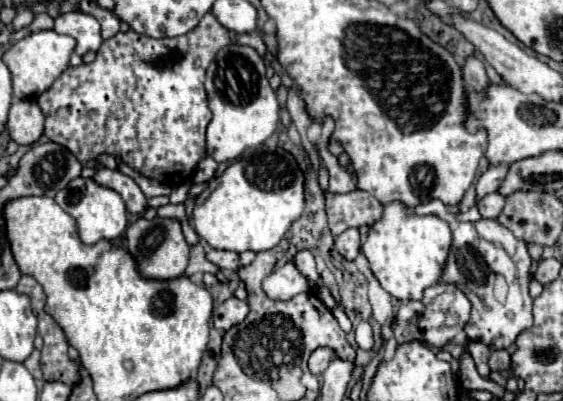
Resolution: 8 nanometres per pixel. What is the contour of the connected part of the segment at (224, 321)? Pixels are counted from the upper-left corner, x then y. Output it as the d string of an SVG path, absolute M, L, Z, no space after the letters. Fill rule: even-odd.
M232 296L214 310L212 322L214 322L214 328L218 330L230 330L232 326L240 324L246 316L248 316L248 304Z

